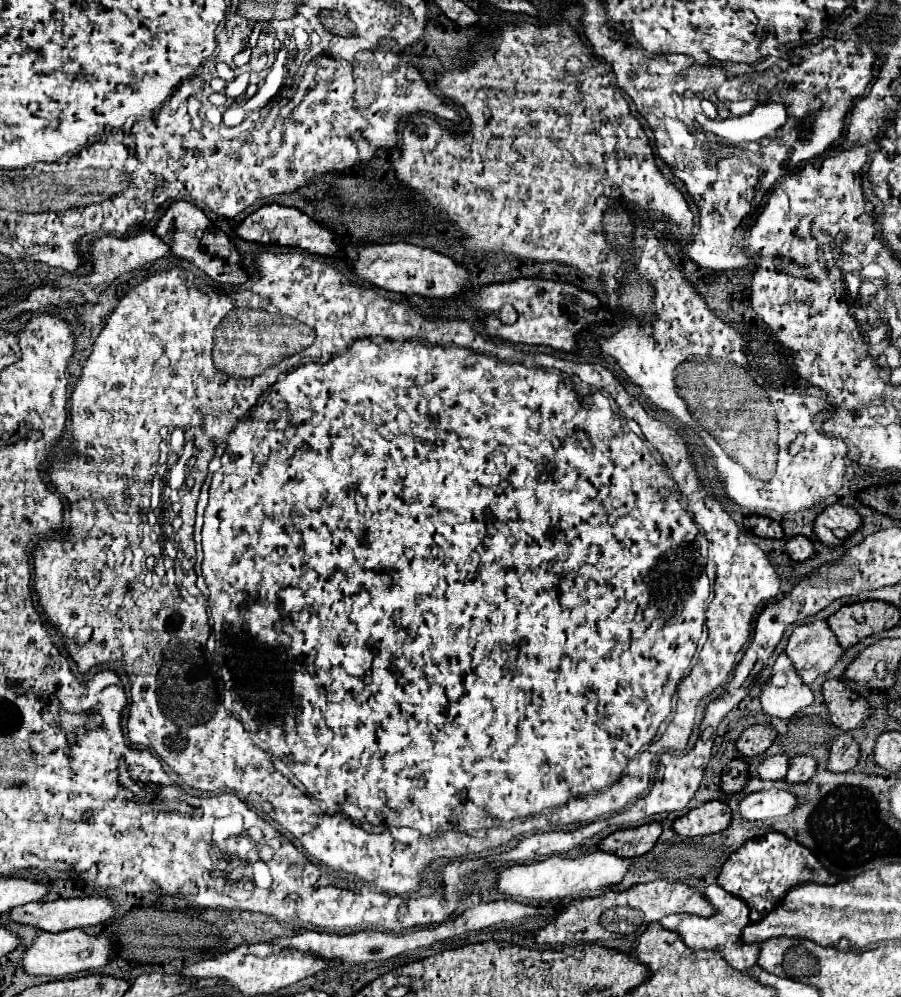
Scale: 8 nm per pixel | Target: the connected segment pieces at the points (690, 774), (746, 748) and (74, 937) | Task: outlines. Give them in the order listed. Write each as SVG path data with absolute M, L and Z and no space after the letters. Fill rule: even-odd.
M698 740L694 750L688 752L688 754L682 754L682 756L670 754L670 752L662 754L660 762L658 762L658 776L654 776L654 784L652 784L650 794L636 800L628 810L612 816L612 820L620 822L624 826L624 824L636 824L636 822L644 820L646 816L654 816L654 814L660 814L660 812L684 810L684 806L692 800L694 792L698 790L698 786L702 782L702 768L708 766L710 756L712 756L712 740L708 740L708 742ZM658 778L664 778L664 782L658 782Z
M754 724L742 732L736 746L746 758L754 758L754 756L764 754L772 746L774 740L776 740L776 734L772 728L762 726L762 724Z
M78 928L64 932L38 932L34 944L24 952L24 972L32 976L56 976L64 978L68 974L76 974L82 970L92 970L108 964L114 950L114 940L108 936L90 936Z

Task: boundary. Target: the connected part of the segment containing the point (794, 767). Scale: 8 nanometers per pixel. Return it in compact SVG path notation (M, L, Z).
M794 756L790 760L790 768L786 774L788 784L798 784L798 782L808 782L816 774L818 762L812 756Z

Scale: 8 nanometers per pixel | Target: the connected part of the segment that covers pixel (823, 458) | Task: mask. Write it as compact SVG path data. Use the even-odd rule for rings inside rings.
M768 386L766 394L774 406L776 412L776 424L778 424L778 466L770 482L762 482L752 478L746 470L742 472L742 466L736 464L722 448L720 444L712 438L710 432L698 432L704 440L704 444L712 450L714 462L718 466L718 474L722 482L726 484L728 496L748 508L768 508L780 514L790 514L790 512L800 512L816 506L818 502L826 500L828 496L838 494L838 490L844 486L844 472L846 464L844 458L848 454L848 448L844 440L832 438L822 434L814 420L820 412L832 412L832 406L814 396L806 396L805 393L794 391L786 392L784 387L775 388Z

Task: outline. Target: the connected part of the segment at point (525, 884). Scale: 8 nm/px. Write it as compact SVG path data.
M594 852L576 860L566 860L560 856L552 856L542 862L534 864L522 864L512 866L498 872L498 890L508 896L520 896L520 898L532 898L538 902L552 902L552 900L564 900L566 896L574 896L578 892L592 892L598 888L608 888L614 884L620 884L624 874L630 868L630 860L610 854L610 852Z

